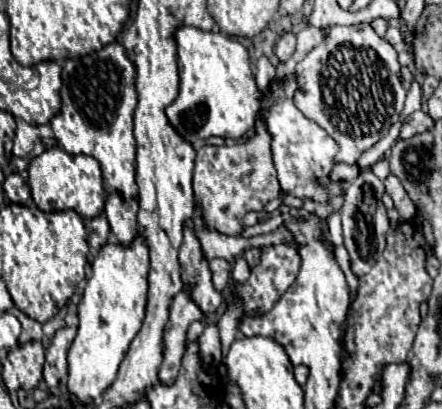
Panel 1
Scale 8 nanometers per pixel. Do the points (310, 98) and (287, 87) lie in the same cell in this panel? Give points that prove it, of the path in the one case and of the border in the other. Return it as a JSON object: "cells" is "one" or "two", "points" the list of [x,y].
{"cells":"two","points":[[295,73],[298,75],[299,85],[302,85],[302,89],[296,92],[294,102],[300,109],[300,112],[303,112],[304,116],[309,118]]}

